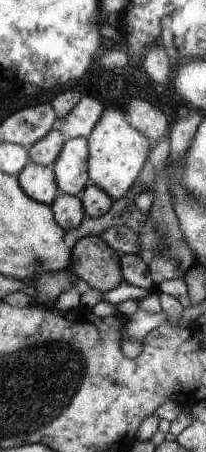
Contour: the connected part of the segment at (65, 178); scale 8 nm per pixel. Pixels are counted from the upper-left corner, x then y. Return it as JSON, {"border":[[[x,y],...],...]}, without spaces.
{"border":[[[67,138],[52,167],[55,169],[59,188],[65,194],[81,196],[90,180],[87,138]]]}

